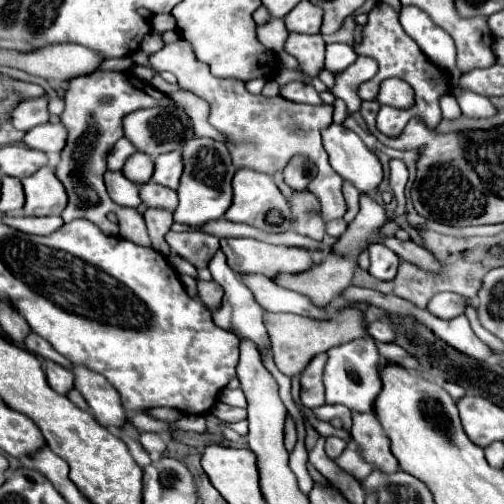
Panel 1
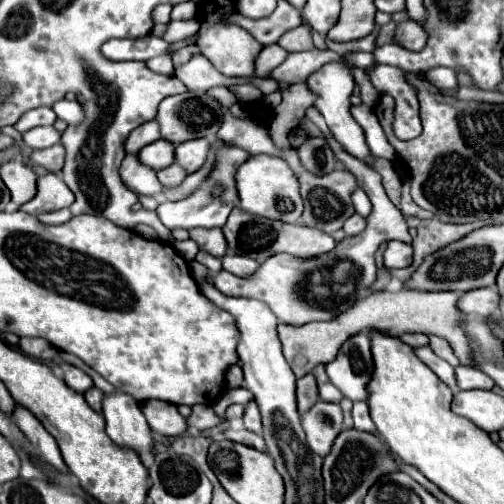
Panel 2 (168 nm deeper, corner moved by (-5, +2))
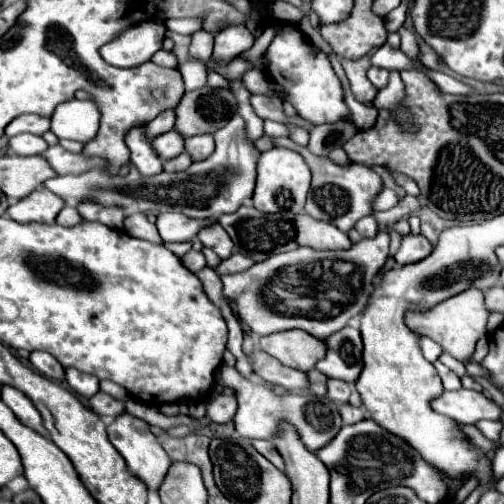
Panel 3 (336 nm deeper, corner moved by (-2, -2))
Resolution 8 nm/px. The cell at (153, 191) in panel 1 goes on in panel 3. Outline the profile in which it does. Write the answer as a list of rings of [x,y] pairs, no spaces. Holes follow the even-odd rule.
[[[181,153],[179,157],[165,161],[165,163],[163,163],[163,169],[165,169],[167,173],[181,173],[181,171],[187,171],[189,165],[191,165],[189,155],[187,155],[187,153]]]

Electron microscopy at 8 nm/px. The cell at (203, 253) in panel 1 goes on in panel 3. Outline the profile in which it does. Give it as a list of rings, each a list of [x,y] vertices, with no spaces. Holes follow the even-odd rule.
[[[213,223],[211,227],[201,229],[197,237],[199,237],[199,241],[205,247],[211,247],[219,255],[219,259],[231,257],[231,253],[233,253],[233,241],[229,239],[227,231],[219,223]]]

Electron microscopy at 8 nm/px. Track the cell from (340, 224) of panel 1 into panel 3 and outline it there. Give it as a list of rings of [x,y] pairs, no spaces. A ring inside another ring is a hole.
[[[367,215],[367,217],[359,219],[359,223],[355,225],[355,229],[361,233],[361,237],[373,237],[377,233],[379,225],[377,225],[377,221],[375,221],[373,215]]]

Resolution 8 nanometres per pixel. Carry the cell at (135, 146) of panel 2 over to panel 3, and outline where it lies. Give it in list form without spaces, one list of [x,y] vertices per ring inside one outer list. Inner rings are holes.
[[[173,109],[165,111],[165,115],[159,115],[151,123],[147,123],[145,125],[145,135],[147,135],[147,139],[155,139],[155,137],[159,137],[165,131],[171,131],[171,129],[173,129]]]

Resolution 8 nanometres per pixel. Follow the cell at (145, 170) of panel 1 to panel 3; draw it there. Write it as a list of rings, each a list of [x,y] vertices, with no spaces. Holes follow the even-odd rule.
[[[167,131],[165,135],[159,135],[157,139],[153,139],[151,145],[153,145],[157,157],[163,161],[173,159],[183,153],[183,139],[181,139],[181,135],[177,135],[177,131]]]

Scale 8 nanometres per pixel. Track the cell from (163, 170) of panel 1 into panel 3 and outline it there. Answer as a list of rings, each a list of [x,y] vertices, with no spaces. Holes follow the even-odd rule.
[[[197,135],[193,139],[185,139],[185,151],[189,153],[193,163],[207,159],[213,153],[213,147],[213,135]]]

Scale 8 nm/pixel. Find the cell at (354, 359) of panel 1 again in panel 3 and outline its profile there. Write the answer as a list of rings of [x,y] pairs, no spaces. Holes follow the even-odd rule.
[[[345,327],[325,339],[327,355],[315,369],[325,373],[329,379],[355,383],[363,369],[363,343],[357,327]]]

